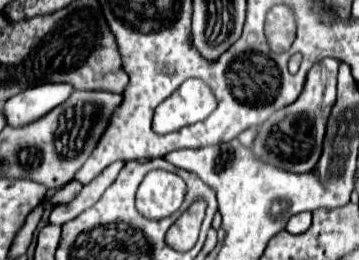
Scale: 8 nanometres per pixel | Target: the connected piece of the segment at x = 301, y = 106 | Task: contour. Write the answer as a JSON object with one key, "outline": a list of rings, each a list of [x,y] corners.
{"outline":[[[326,58],[314,64],[308,72],[306,84],[298,100],[278,112],[274,112],[266,124],[260,126],[258,136],[252,142],[252,152],[258,160],[266,164],[274,164],[286,172],[310,172],[320,154],[322,140],[326,134],[326,124],[330,118],[330,108],[336,102],[336,76],[338,76],[338,60]]]}

